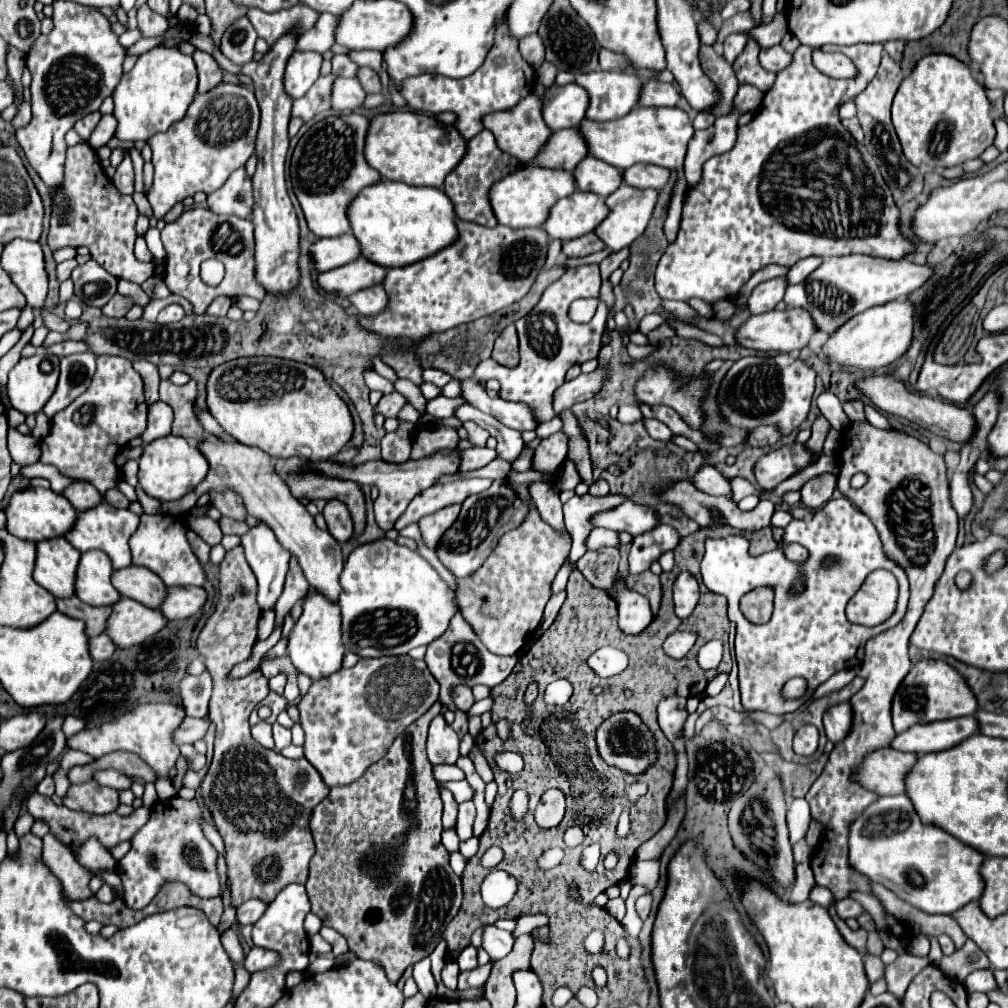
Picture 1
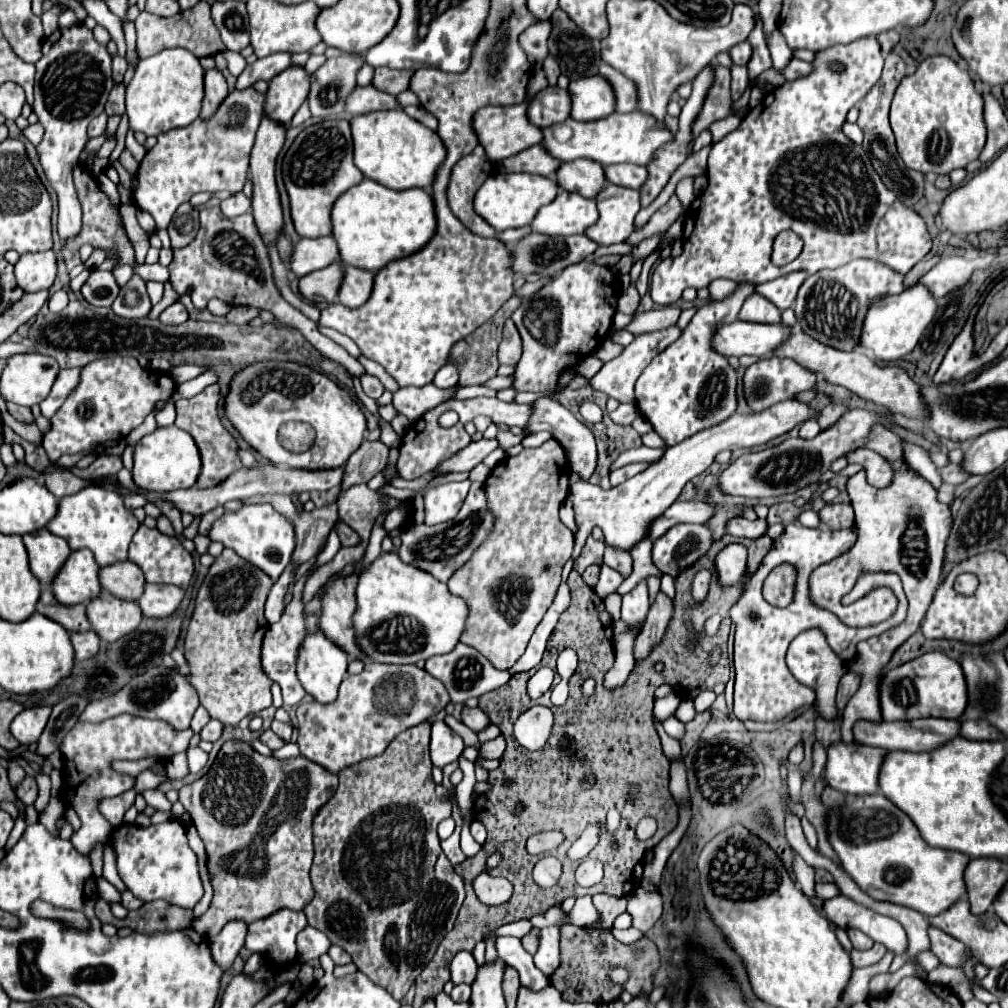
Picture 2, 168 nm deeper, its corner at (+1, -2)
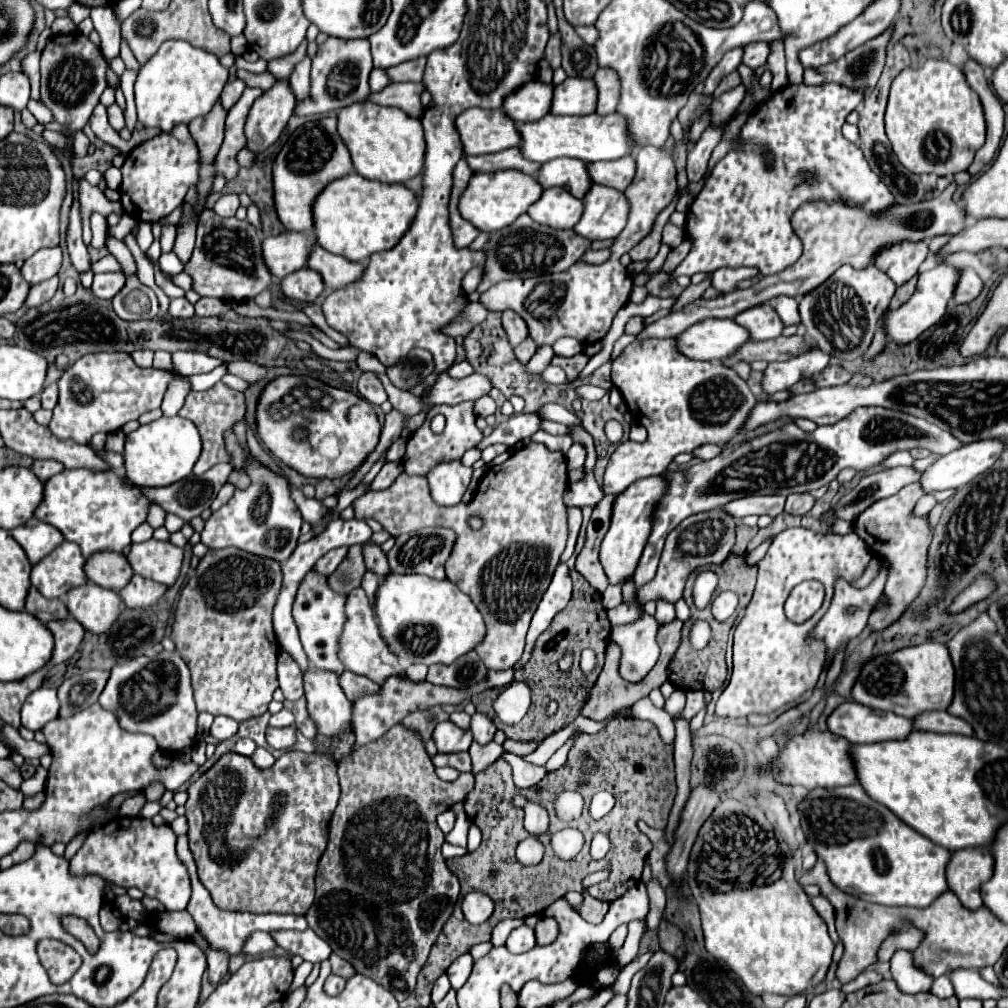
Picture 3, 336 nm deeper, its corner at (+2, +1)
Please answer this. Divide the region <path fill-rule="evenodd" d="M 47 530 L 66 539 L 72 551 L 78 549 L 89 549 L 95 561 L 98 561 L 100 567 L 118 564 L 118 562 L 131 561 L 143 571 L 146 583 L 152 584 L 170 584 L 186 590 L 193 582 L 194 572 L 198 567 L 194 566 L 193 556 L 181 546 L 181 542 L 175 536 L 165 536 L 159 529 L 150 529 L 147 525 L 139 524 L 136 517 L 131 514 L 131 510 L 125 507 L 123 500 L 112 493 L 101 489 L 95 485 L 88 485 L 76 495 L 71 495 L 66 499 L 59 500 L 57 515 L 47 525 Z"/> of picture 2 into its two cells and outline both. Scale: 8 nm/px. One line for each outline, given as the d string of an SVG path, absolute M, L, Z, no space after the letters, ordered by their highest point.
M90 484L76 495L59 500L57 515L48 523L46 528L53 535L58 535L58 537L66 539L72 551L89 549L93 553L93 556L95 556L95 561L98 561L100 567L106 567L128 560L128 548L138 526L139 522L137 518L131 514L130 509L125 507L123 500L117 496L117 493L112 493Z
M139 524L128 548L128 560L143 571L146 583L170 584L186 590L193 582L194 566L193 556L181 546L175 536L165 536L159 529L150 529L147 525Z

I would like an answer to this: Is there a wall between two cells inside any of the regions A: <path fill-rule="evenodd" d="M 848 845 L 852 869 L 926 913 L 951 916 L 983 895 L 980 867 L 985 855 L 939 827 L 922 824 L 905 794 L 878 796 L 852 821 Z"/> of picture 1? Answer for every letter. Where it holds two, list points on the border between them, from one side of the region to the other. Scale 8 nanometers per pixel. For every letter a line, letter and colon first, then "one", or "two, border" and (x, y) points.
A: one

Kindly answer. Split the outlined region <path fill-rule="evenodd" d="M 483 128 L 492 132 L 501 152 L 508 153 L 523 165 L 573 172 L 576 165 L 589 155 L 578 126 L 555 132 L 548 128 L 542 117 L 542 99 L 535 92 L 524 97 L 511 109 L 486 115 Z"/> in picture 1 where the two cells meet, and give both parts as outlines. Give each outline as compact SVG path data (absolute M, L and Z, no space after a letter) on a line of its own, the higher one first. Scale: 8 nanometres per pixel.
M532 92L514 107L505 111L495 111L483 118L483 128L492 132L501 152L508 153L520 161L521 164L527 165L528 162L538 154L544 143L547 143L553 131L548 128L542 117L542 99L539 94Z
M577 126L553 132L527 166L573 172L588 155L588 147Z

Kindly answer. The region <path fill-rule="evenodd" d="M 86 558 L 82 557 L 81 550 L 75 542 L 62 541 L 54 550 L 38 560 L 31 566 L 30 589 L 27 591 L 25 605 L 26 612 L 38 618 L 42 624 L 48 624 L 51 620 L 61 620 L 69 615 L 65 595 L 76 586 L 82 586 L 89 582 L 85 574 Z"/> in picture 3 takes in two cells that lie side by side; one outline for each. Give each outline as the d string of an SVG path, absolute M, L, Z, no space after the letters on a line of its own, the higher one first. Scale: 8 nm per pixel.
M62 541L31 566L30 585L43 597L65 599L70 590L89 582L85 562L75 542Z
M31 586L27 591L23 609L45 625L51 620L61 620L69 615L65 599L43 597L37 589L34 589L34 586Z

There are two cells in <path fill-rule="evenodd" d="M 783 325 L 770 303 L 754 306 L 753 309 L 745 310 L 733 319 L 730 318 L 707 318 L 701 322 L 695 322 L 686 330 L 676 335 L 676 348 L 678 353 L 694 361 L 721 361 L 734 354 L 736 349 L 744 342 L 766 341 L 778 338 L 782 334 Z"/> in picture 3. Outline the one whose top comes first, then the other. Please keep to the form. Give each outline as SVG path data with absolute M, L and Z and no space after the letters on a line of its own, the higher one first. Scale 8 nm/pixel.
M770 303L754 306L735 316L734 321L747 330L750 341L766 341L778 338L782 334L783 325Z
M707 318L701 322L695 322L686 330L676 335L676 348L678 353L694 361L721 361L734 354L736 349L744 342L750 341L747 330L739 326L734 319L730 318Z

